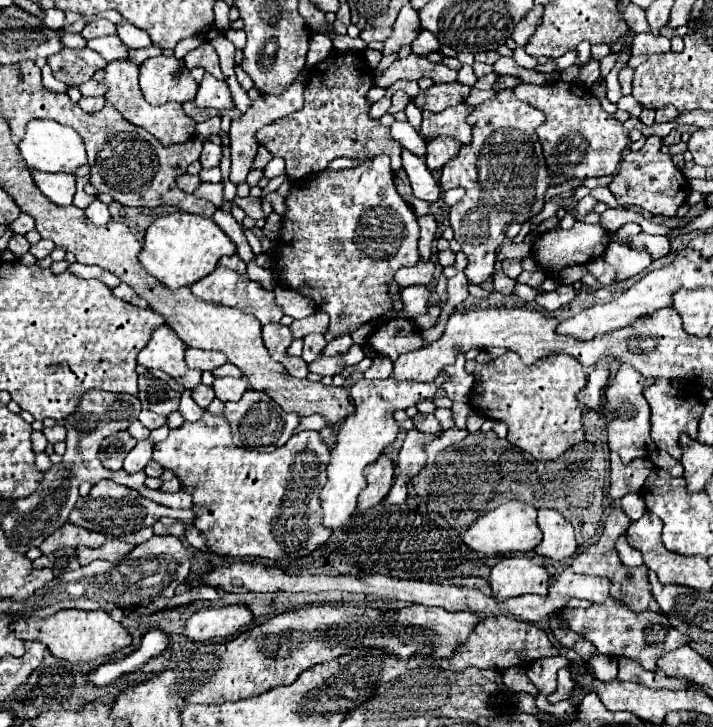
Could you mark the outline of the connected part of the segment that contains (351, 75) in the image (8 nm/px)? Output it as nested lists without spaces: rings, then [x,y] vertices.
[[[336,51],[310,67],[308,85],[304,85],[304,107],[274,125],[266,125],[256,133],[258,145],[266,147],[272,155],[280,155],[286,161],[288,177],[300,179],[310,171],[322,171],[336,157],[350,159],[372,159],[376,155],[388,155],[392,171],[402,167],[402,145],[392,139],[390,127],[380,125],[368,117],[370,101],[366,99],[374,85],[374,71],[364,59],[362,51]]]

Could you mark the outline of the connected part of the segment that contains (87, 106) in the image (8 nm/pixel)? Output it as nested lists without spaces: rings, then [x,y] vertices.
[[[82,97],[80,99],[80,107],[84,109],[84,111],[88,111],[88,113],[96,113],[96,111],[100,111],[102,107],[104,107],[104,97]]]

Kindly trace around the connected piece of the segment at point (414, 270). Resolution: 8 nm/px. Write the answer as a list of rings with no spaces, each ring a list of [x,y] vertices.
[[[418,263],[414,267],[404,267],[396,271],[394,281],[398,283],[398,287],[410,287],[410,285],[428,285],[432,281],[434,275],[434,263]]]

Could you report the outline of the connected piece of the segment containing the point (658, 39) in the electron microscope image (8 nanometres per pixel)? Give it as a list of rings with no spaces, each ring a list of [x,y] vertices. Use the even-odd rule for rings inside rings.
[[[638,33],[632,41],[632,55],[654,55],[654,53],[668,53],[670,39],[652,33]]]

